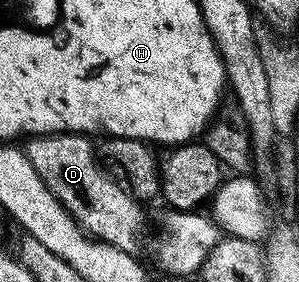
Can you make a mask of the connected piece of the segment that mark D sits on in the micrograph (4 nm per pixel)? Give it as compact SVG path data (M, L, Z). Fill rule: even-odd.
M40 134L27 142L30 143L25 144L24 151L32 168L36 168L40 180L44 180L63 208L91 238L121 250L137 251L138 229L146 222L143 203L137 202L121 181L113 182L106 175L107 167L100 161L96 146L90 143L93 141L87 135Z

